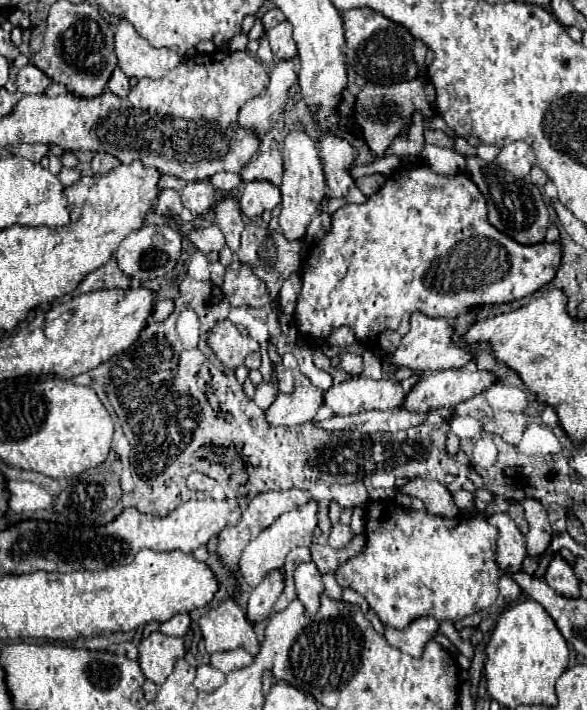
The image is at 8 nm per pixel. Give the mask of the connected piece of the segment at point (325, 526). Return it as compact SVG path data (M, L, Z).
M320 501L320 507L324 507L324 511L320 511L320 531L322 531L322 537L328 539L330 537L330 531L332 531L332 523L328 519L328 501Z

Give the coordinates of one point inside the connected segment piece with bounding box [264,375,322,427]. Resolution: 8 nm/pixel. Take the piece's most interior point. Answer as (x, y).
(301, 406)

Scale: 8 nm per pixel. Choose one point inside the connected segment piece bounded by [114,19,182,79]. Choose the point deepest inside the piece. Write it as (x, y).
(137, 58)

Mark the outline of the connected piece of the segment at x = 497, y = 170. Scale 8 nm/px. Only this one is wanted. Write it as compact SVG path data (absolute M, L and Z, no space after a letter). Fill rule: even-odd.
M468 157L466 159L466 175L480 187L482 195L486 197L488 203L488 221L502 231L504 235L516 239L518 243L540 243L544 241L548 223L550 223L550 213L544 203L544 197L540 189L534 183L528 183L524 179L518 179L504 171L498 163L486 163L478 157Z

